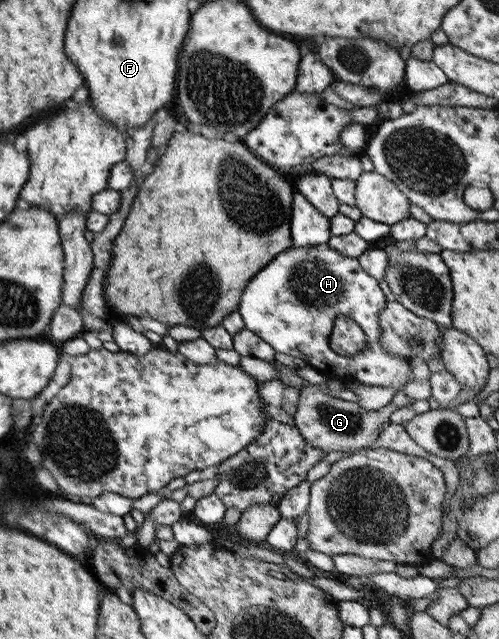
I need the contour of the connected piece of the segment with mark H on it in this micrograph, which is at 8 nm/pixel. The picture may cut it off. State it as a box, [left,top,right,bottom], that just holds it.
[237,245,410,390]

